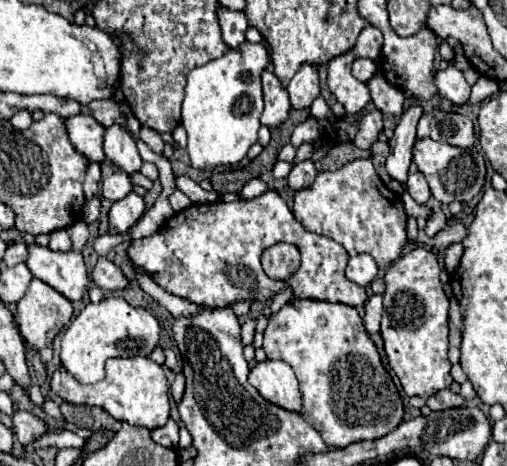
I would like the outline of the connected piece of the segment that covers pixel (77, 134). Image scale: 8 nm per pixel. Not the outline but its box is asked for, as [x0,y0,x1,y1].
[64,113,106,163]

